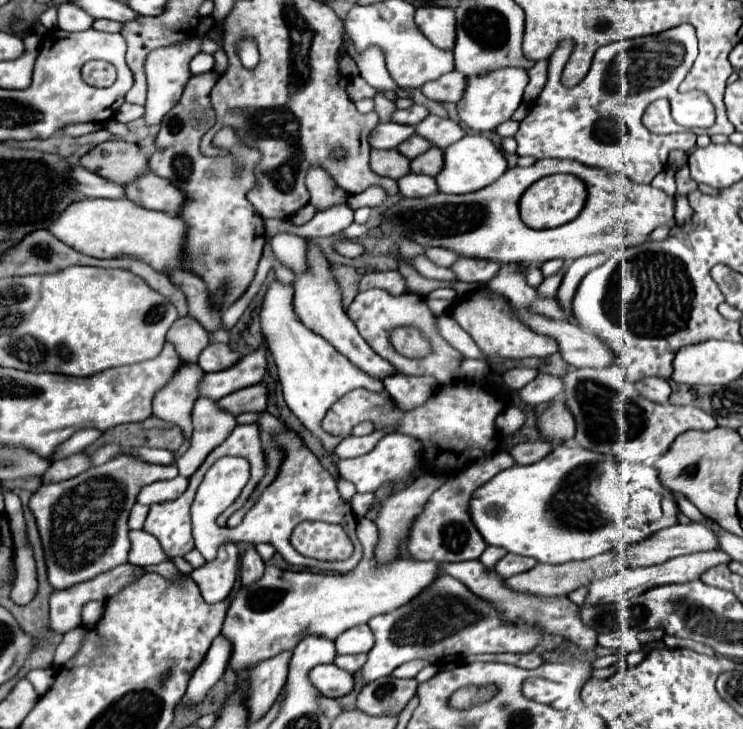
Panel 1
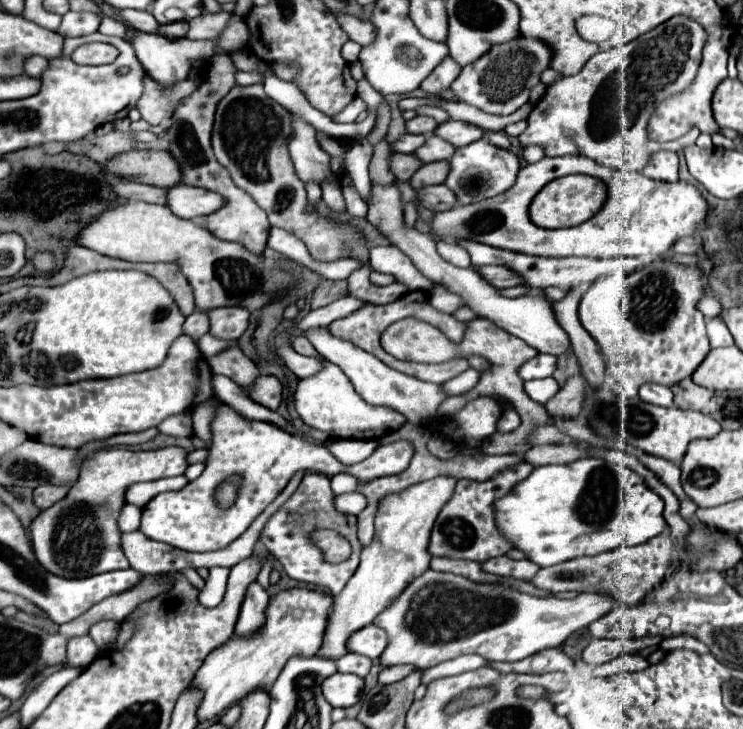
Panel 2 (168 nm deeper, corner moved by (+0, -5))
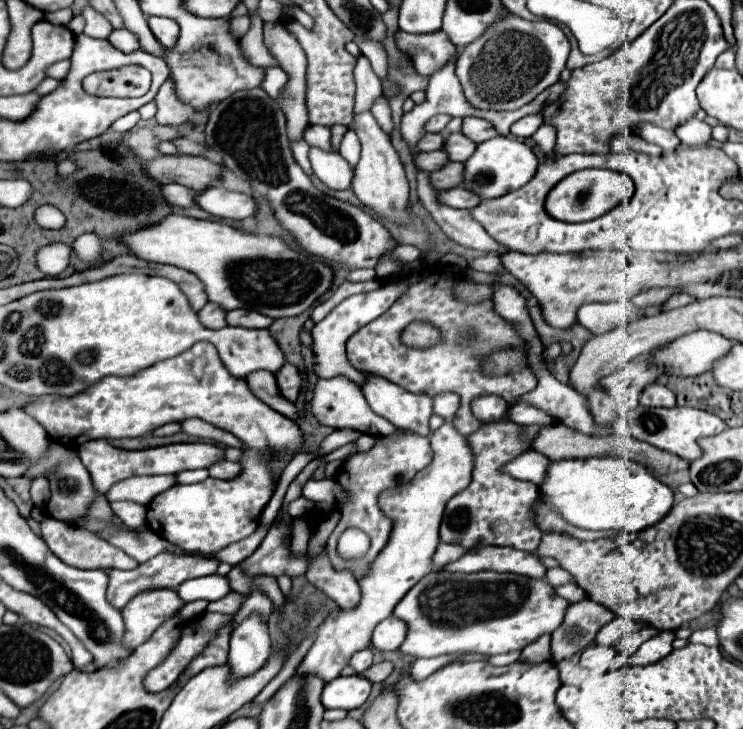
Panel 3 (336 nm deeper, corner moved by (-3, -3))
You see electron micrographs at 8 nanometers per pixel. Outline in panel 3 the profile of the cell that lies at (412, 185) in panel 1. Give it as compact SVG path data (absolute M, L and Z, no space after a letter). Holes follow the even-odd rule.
M459 186L451 188L451 190L439 190L437 192L437 200L441 204L451 206L451 208L467 208L467 210L475 208L481 202L479 196L475 196L473 192L469 192L465 188L459 188Z

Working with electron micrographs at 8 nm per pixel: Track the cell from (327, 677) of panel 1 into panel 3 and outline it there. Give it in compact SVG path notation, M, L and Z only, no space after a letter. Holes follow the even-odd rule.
M337 676L323 688L321 702L325 708L343 708L353 710L365 704L371 692L371 682L363 676Z

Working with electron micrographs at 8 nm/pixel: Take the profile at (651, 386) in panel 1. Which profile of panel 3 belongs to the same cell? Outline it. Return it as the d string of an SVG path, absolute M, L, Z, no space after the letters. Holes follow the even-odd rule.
M649 384L639 400L643 406L665 406L671 408L675 406L675 394L663 384Z

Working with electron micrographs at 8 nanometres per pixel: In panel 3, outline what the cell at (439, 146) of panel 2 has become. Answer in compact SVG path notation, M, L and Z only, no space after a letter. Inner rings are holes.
M445 134L445 144L443 144L443 150L447 152L447 156L449 156L449 160L457 160L457 162L463 162L463 160L467 160L471 154L473 154L473 150L475 150L475 142L471 142L471 140L467 140L463 134Z

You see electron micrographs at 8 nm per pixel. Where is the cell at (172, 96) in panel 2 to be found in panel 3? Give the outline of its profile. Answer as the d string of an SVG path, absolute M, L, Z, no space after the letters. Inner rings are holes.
M169 78L157 92L155 96L157 102L157 114L155 120L159 124L171 124L171 126L179 126L183 122L191 120L191 106L183 104L177 96L175 96L175 84Z

